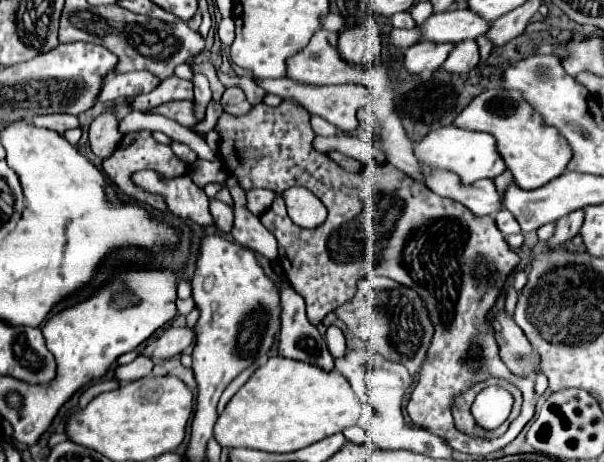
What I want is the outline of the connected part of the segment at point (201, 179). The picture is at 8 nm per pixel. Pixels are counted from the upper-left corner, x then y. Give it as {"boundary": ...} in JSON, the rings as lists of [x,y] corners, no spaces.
{"boundary":[[[199,159],[199,161],[193,163],[193,167],[191,167],[191,171],[189,171],[189,177],[193,179],[193,183],[195,183],[197,187],[203,189],[203,187],[209,185],[209,183],[225,183],[227,173],[225,173],[221,161],[211,163],[211,161]]]}

